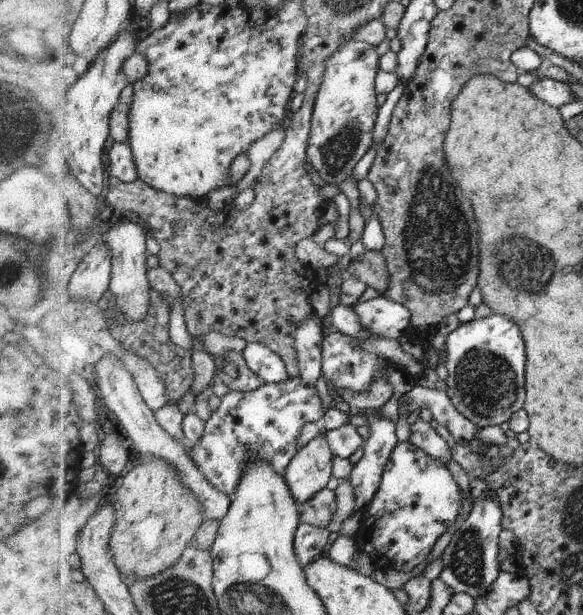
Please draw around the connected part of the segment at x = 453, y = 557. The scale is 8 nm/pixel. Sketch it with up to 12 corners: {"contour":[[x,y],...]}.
{"contour":[[470,478],[474,507],[442,555],[444,581],[474,599],[498,579],[500,503]]}

